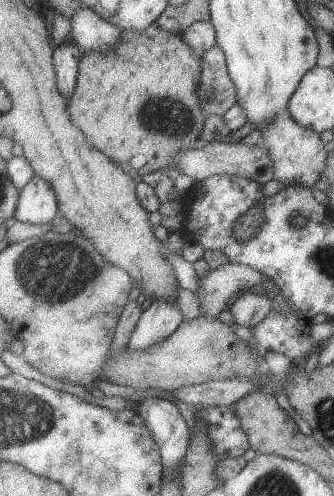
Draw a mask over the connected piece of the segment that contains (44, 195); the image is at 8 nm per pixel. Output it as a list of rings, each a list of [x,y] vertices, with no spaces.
[[[37,174],[21,191],[16,220],[28,224],[48,224],[61,216],[56,189],[48,179]]]

